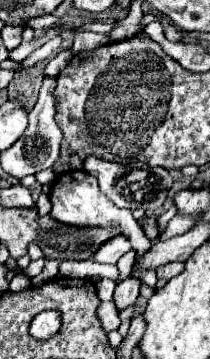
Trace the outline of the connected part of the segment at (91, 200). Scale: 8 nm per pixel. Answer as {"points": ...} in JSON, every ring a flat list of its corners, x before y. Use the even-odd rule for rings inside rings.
{"points":[[71,170,71,172,65,172,65,174,59,174,53,188,51,188,51,204,53,204,53,210,51,210,51,216,57,220,57,222,63,222,63,224,69,224,69,226,91,226,91,228,119,228,123,230,123,234,131,240,133,244,133,250,135,250,135,260,139,260,151,244,151,240,145,236,145,232,141,230,141,226,137,224,137,220,133,220,133,214,131,210,125,210,125,208,117,208,99,188,97,188,97,180,93,176,89,176,85,170]]}

